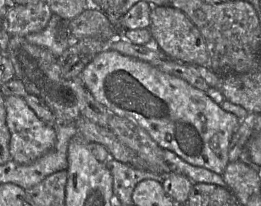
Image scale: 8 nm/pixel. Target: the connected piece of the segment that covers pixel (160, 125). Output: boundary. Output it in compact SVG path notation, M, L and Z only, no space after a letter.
M109 48L97 54L85 66L80 78L86 89L111 114L136 122L161 148L174 152L191 165L204 167L220 175L224 173L229 163L230 142L241 120L223 110L206 92L193 87L181 78L164 73L154 64L123 55Z

